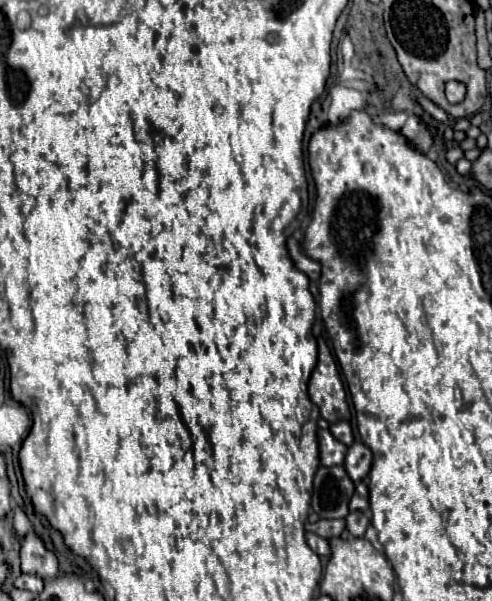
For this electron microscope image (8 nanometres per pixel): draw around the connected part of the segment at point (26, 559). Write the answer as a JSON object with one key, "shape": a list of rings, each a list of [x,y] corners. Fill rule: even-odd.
{"shape":[[[34,531],[24,535],[20,559],[22,559],[22,573],[34,573],[42,579],[52,579],[58,575],[56,555],[44,545],[44,541]]]}

